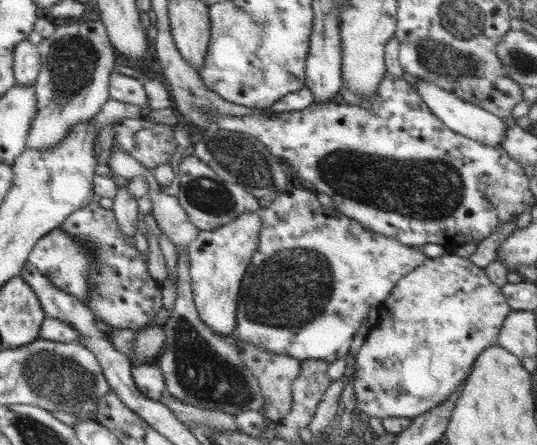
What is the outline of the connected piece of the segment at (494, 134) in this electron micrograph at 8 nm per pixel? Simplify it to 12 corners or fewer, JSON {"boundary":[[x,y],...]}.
{"boundary":[[415,78],[414,92],[452,132],[502,145],[503,119]]}

